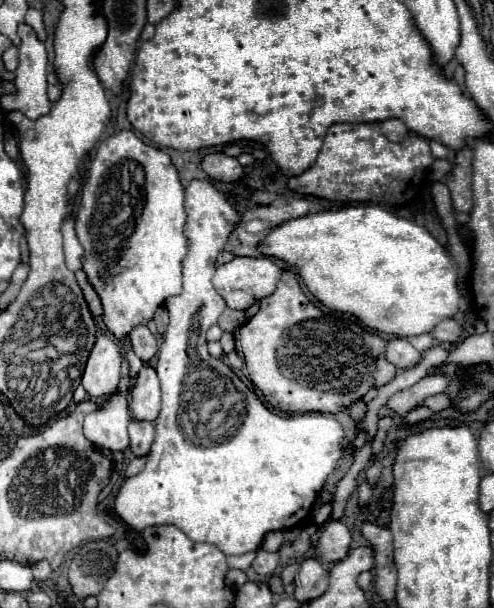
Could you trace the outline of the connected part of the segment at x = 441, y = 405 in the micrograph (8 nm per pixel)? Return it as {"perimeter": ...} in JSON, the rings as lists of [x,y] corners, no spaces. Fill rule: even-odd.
{"perimeter":[[[436,394],[436,396],[430,396],[428,400],[424,400],[424,404],[422,406],[428,406],[428,408],[432,408],[432,410],[444,410],[444,408],[448,408],[448,396],[446,394]]]}

